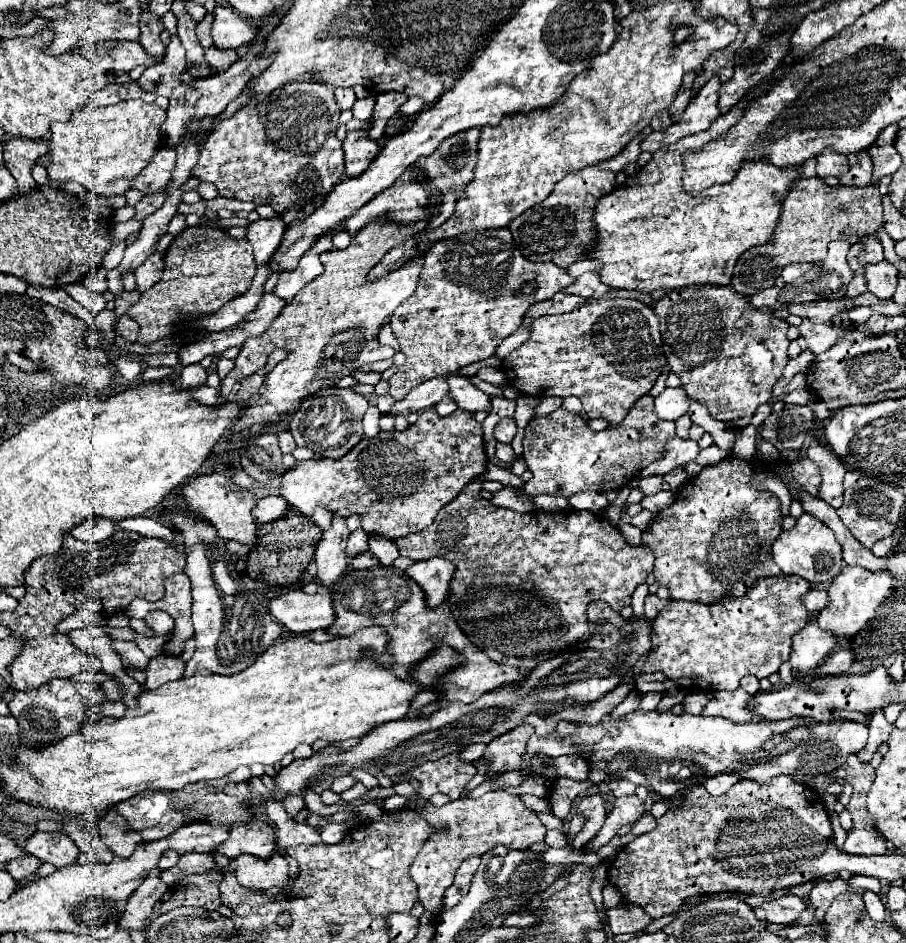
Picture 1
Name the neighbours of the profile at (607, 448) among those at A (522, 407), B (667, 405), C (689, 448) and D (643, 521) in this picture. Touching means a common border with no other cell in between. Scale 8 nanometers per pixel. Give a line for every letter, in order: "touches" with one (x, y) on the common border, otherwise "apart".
A: touches (524, 434)
B: touches (657, 415)
C: touches (659, 453)
D: apart

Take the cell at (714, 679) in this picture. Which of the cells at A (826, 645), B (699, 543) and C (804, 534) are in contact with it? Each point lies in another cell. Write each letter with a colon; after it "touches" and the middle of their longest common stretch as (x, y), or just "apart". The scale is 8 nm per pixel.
A: touches (792, 638)
B: touches (728, 596)
C: touches (799, 576)

